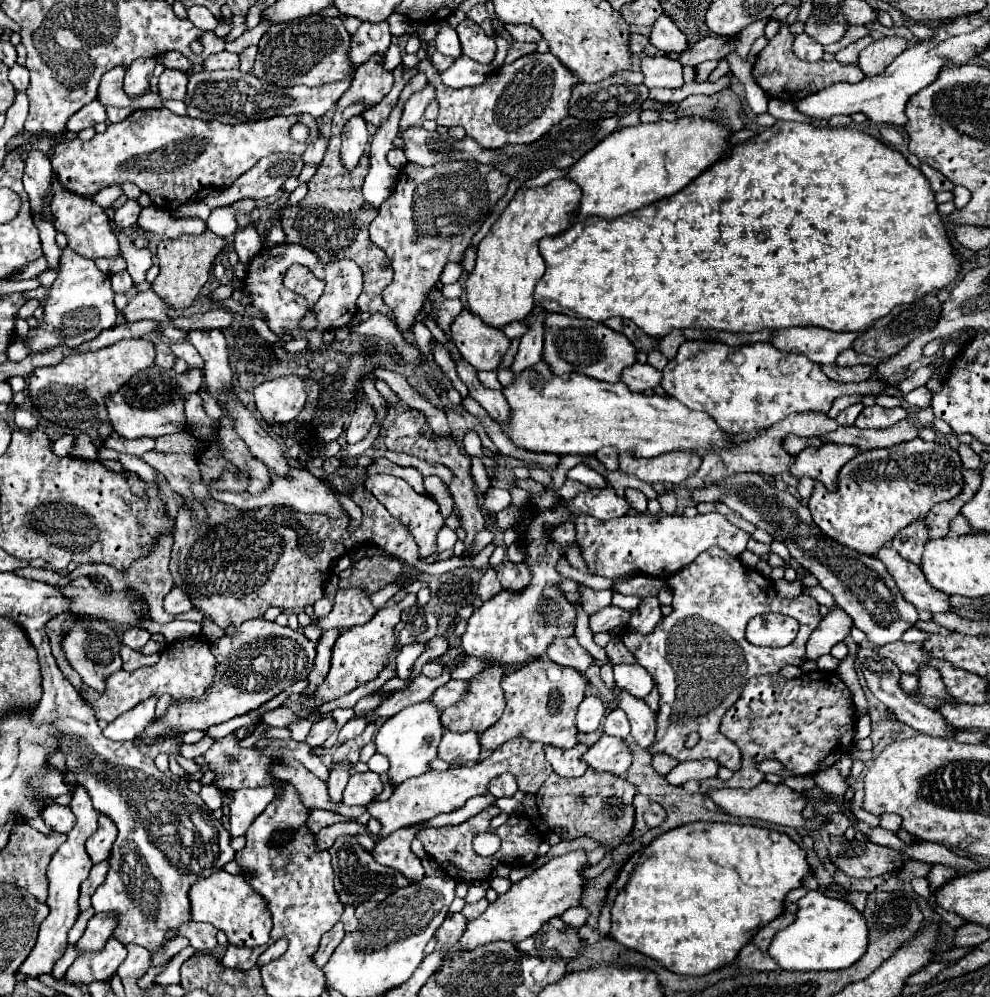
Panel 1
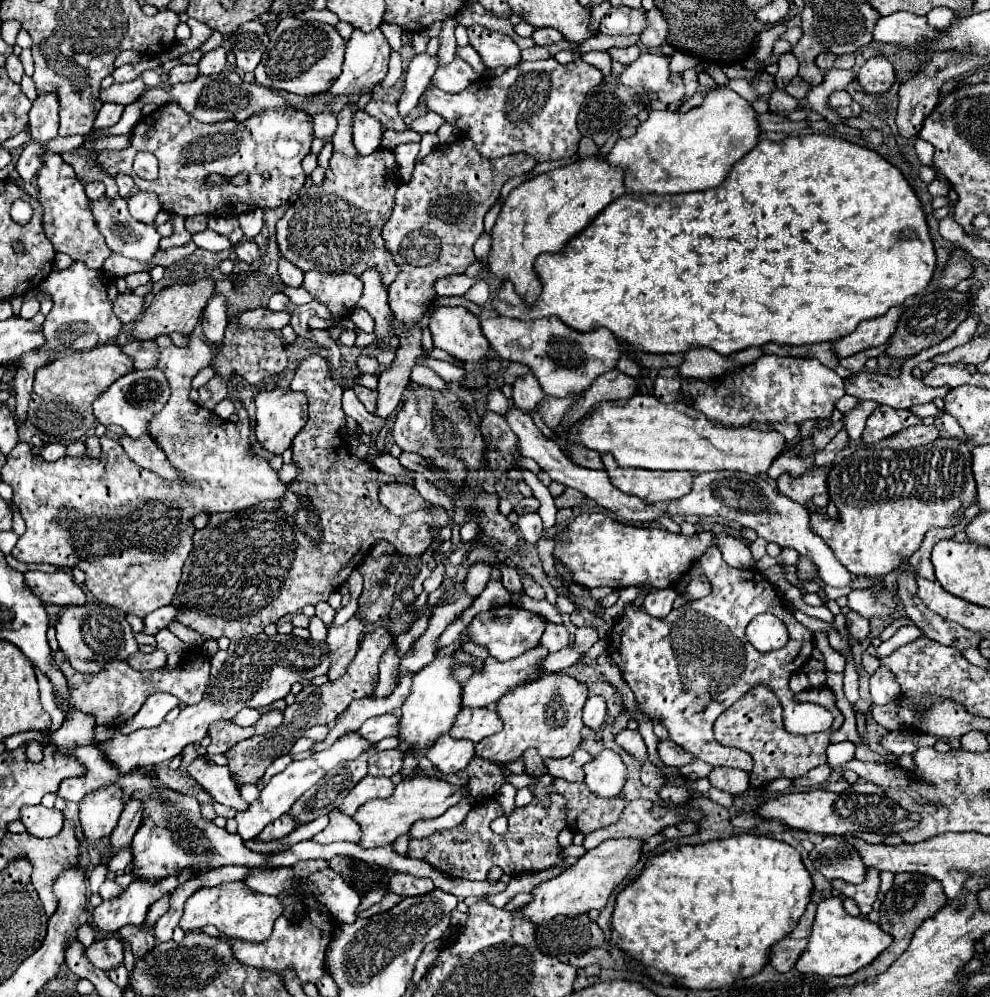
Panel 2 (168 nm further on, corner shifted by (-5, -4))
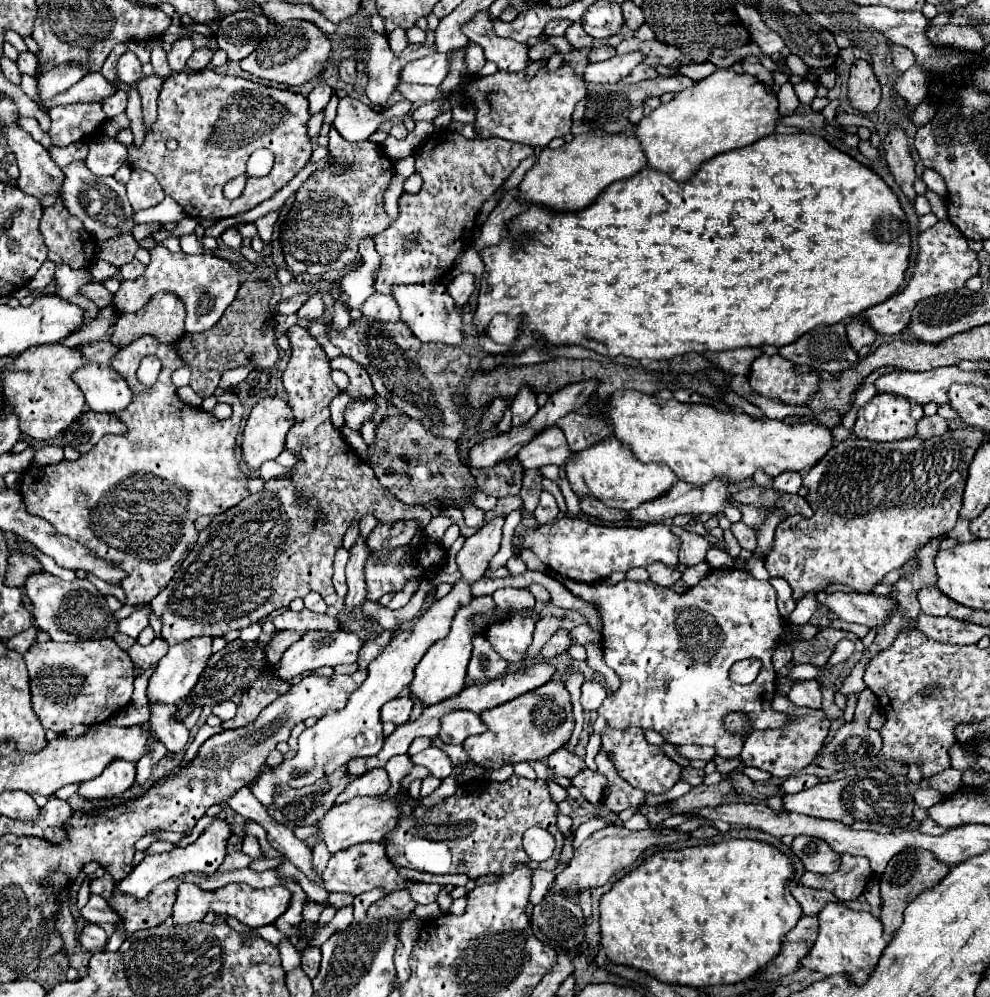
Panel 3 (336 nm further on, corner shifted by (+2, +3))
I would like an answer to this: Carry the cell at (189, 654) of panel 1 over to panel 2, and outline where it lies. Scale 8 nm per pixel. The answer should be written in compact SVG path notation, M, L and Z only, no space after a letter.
M55 650L51 654L51 658L55 662L55 668L61 670L63 676L67 678L67 686L69 686L69 696L65 700L61 696L57 696L53 690L55 704L63 712L69 712L69 706L75 706L81 712L95 716L97 726L109 726L109 728L123 726L123 722L133 718L133 714L139 712L141 706L145 704L145 700L155 692L169 692L169 694L177 696L183 704L195 704L203 698L203 692L209 684L209 658L199 650L189 652L189 658L185 658L171 672L167 672L163 668L139 672L139 670L133 670L127 662L109 662L105 666L105 670L99 670L99 674L81 674L67 662L67 656L63 656L61 650Z

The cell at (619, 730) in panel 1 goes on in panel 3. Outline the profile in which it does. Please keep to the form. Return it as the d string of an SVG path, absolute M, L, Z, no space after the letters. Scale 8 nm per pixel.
M628 727L622 731L606 729L606 733L602 735L602 747L612 755L612 761L620 771L620 777L648 793L666 793L680 777L680 765L668 759L660 747L650 745L644 739L644 731L640 727Z

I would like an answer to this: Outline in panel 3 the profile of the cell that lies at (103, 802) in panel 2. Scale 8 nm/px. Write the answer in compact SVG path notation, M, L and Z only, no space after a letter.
M124 761L110 763L102 771L102 775L98 775L96 779L80 783L78 795L88 801L106 799L106 797L120 797L134 783L134 773L136 773L134 763L124 763Z

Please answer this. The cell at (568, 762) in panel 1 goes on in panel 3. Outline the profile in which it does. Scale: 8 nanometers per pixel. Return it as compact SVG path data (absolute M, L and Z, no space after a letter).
M562 747L560 751L552 753L548 759L546 759L546 765L556 773L556 775L564 775L568 779L572 779L578 771L582 771L586 767L584 759L576 757L572 751L568 751L566 747Z

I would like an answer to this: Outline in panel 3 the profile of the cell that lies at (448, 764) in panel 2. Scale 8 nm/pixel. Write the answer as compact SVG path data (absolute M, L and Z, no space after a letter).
M430 745L428 749L416 753L410 757L414 765L422 765L422 767L428 767L428 771L434 775L434 777L440 777L440 779L446 779L450 773L452 773L452 761L450 757L440 749L440 747L434 747Z

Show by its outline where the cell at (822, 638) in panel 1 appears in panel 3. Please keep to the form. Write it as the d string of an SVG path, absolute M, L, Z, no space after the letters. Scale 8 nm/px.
M819 592L816 595L820 603L830 607L838 619L848 623L858 623L866 627L878 627L884 623L886 615L894 609L888 595L876 597L872 593L830 593Z

